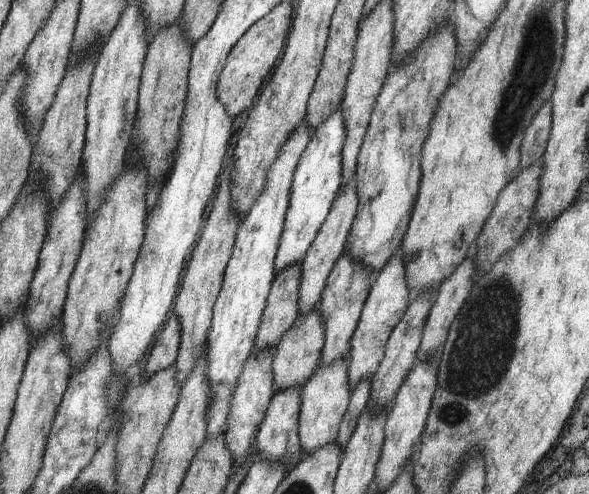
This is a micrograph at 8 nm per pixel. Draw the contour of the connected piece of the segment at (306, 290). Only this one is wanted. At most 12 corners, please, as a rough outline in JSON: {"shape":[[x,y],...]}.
{"shape":[[353,176],[301,263],[300,314],[319,306],[358,207]]}

